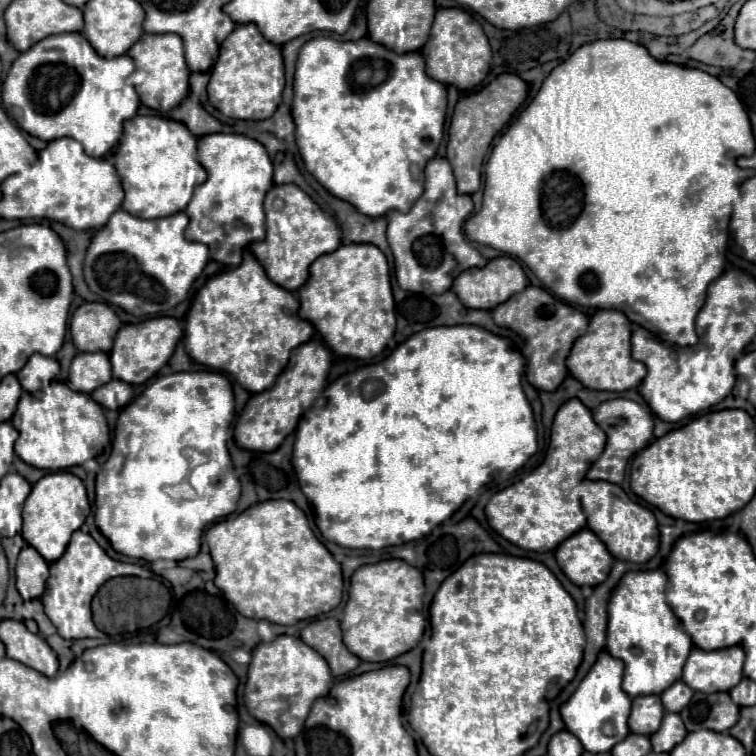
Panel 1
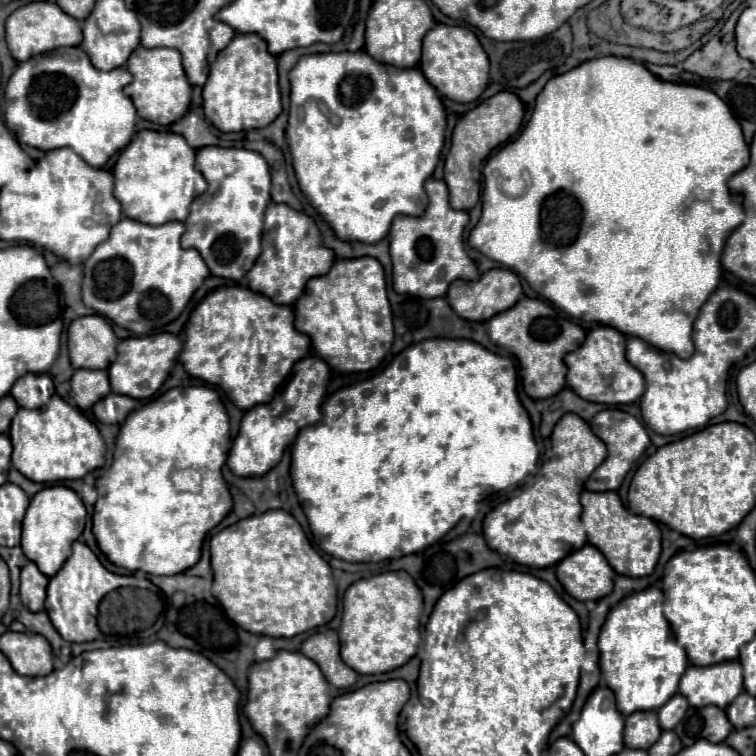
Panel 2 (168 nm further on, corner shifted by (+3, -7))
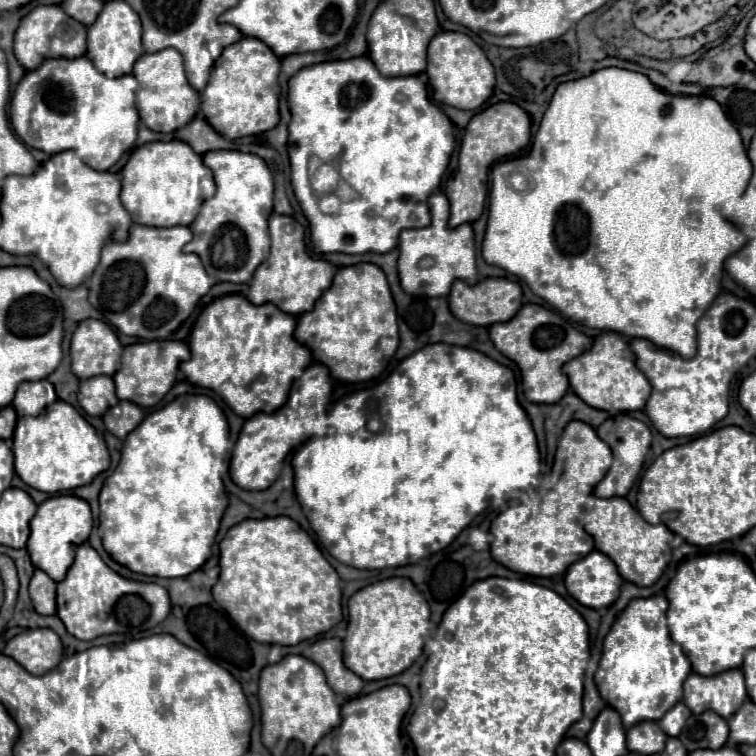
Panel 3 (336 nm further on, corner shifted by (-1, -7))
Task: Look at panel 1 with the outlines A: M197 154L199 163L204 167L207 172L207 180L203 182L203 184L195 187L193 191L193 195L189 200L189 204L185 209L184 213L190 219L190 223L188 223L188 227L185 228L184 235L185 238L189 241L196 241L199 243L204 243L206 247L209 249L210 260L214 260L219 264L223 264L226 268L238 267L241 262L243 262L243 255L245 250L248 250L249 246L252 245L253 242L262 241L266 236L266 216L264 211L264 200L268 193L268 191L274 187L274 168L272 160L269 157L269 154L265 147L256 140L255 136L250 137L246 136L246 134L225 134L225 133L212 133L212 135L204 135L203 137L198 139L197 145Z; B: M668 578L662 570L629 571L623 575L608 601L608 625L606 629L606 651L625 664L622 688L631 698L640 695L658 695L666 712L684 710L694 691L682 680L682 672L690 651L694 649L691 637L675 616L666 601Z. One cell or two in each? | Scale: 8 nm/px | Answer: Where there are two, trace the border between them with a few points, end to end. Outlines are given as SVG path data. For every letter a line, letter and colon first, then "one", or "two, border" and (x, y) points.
A: one
B: two, border (681, 680), (678, 679), (671, 683), (660, 695)

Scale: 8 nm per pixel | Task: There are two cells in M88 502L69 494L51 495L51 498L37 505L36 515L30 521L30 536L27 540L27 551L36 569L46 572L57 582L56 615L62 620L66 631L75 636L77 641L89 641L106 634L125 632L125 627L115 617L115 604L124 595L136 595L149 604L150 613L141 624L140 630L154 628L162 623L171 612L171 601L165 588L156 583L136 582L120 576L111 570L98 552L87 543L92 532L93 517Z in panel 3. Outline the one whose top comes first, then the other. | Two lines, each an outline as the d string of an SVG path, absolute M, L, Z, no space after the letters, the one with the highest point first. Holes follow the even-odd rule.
M69 494L51 495L51 498L37 505L27 540L27 551L33 566L50 575L54 582L61 582L74 562L77 546L87 543L93 528L92 516L88 502Z
M89 543L77 546L74 562L66 577L57 583L56 615L62 620L66 631L77 641L89 641L106 634L125 632L125 627L115 617L115 604L124 595L136 595L149 604L150 613L140 630L154 628L171 612L171 601L165 588L156 583L136 582L111 570Z

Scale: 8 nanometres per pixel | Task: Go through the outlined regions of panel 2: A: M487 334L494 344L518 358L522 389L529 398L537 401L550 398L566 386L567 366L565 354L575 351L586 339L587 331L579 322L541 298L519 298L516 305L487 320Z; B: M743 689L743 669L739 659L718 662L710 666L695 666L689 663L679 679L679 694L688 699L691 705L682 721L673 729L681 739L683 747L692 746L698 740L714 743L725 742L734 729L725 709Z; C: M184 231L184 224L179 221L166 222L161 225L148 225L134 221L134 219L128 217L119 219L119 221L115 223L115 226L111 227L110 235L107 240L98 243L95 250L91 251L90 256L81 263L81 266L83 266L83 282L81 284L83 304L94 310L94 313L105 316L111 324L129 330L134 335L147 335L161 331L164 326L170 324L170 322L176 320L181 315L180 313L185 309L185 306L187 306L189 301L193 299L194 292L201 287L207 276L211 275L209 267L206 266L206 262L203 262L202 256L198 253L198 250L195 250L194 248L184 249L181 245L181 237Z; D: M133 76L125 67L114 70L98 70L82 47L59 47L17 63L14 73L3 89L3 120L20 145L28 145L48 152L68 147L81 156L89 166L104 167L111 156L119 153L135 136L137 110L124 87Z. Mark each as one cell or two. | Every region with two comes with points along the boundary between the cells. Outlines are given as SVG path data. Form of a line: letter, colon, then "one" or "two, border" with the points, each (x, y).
A: one
B: two, border (691, 707), (713, 704), (724, 709)
C: one
D: one

